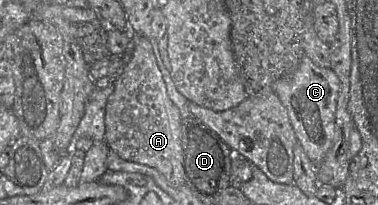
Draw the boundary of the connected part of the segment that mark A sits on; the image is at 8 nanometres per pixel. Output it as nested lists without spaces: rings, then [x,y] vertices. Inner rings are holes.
[[[131,33],[131,39],[134,41],[131,57],[126,61],[121,76],[114,81],[114,90],[106,103],[104,141],[122,159],[153,167],[163,174],[173,187],[182,186],[185,184],[185,174],[180,110],[167,94],[150,39],[134,33]]]

